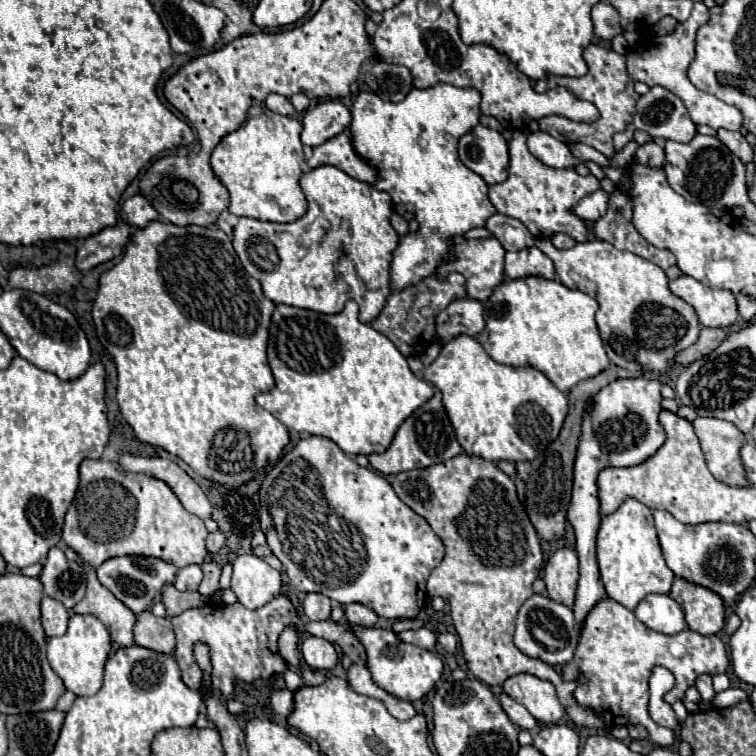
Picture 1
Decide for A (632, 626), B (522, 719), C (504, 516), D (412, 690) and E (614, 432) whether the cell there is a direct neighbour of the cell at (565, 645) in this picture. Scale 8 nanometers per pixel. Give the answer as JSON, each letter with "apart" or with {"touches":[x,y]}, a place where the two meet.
{"A":{"touches":[574,650]},"B":"apart","C":{"touches":[519,649]},"D":"apart","E":{"touches":[575,619]}}

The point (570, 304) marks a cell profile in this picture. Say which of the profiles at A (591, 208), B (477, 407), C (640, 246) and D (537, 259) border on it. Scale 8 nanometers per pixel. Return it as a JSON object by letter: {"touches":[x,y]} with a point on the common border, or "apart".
{"A":"apart","B":{"touches":[519,366]},"C":"apart","D":{"touches":[531,275]}}

